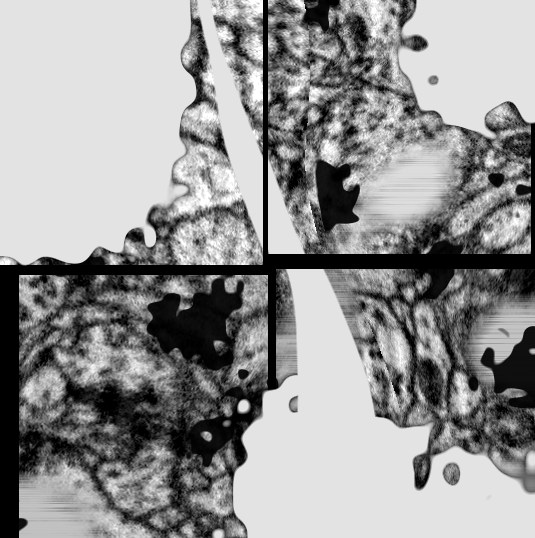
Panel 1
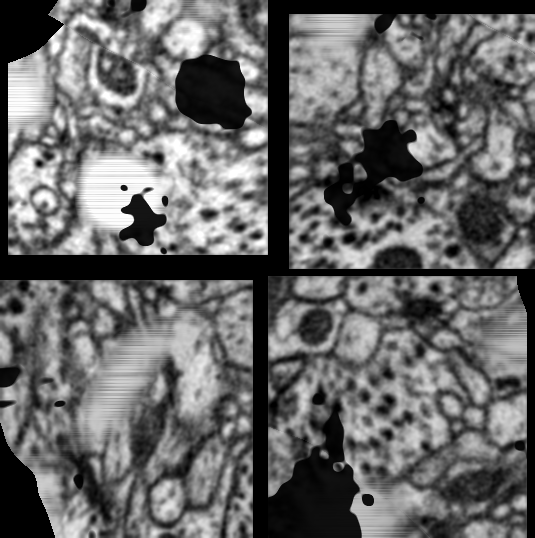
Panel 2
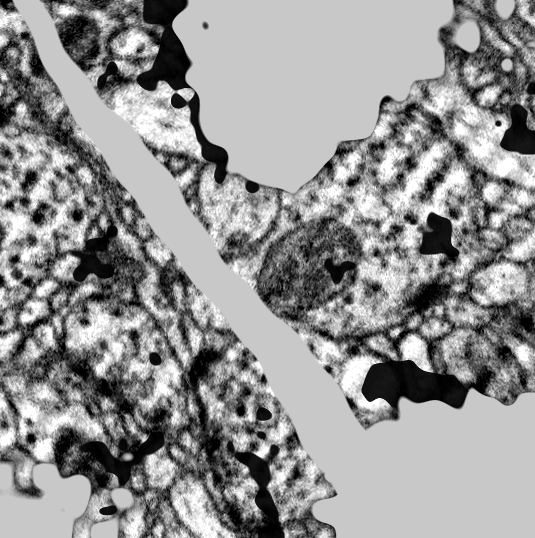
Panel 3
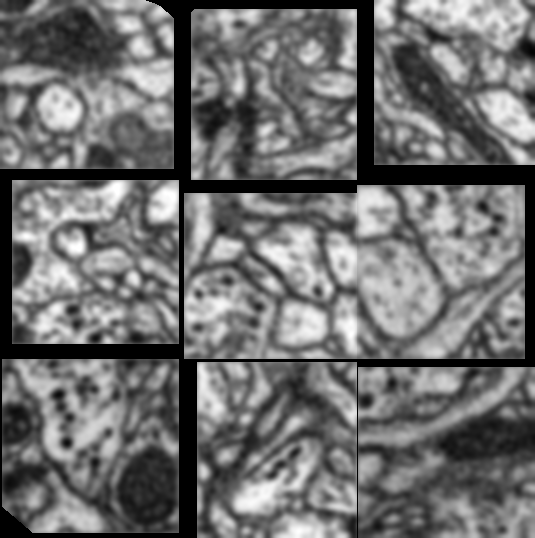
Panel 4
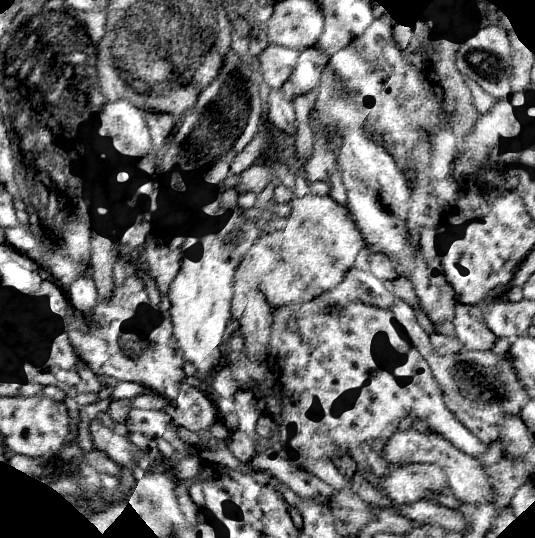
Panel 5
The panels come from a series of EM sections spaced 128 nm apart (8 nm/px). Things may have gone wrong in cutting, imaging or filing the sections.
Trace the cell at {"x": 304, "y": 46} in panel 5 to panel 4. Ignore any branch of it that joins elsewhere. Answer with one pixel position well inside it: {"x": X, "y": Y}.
{"x": 350, "y": 264}

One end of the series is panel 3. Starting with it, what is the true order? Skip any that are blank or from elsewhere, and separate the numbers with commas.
3, 1, 2, 4, 5

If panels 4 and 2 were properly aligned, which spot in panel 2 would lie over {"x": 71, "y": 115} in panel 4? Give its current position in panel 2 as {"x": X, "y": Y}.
{"x": 195, "y": 32}

